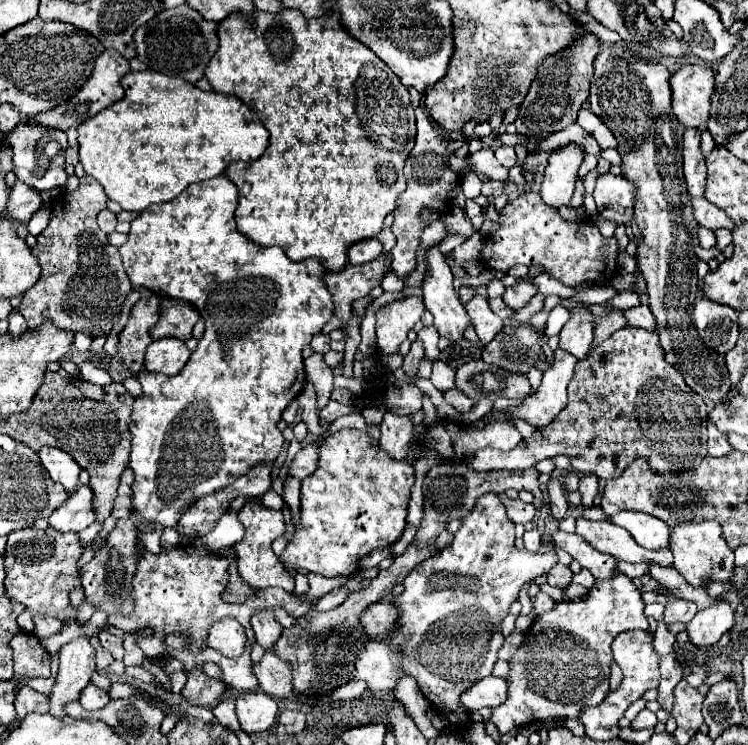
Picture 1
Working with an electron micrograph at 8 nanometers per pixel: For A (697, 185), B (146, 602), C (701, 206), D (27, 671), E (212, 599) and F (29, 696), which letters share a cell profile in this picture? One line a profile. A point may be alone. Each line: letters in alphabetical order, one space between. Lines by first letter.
A
B E
C
D
F

